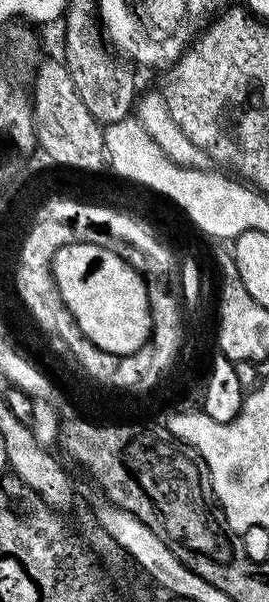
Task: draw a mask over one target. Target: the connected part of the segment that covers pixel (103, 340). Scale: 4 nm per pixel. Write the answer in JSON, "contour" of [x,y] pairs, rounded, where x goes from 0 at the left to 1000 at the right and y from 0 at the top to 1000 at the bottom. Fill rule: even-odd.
{"contour":[[[327,400],[234,407],[197,430],[197,467],[294,548],[375,581],[494,593],[572,555],[565,513],[543,465],[409,409]]]}

